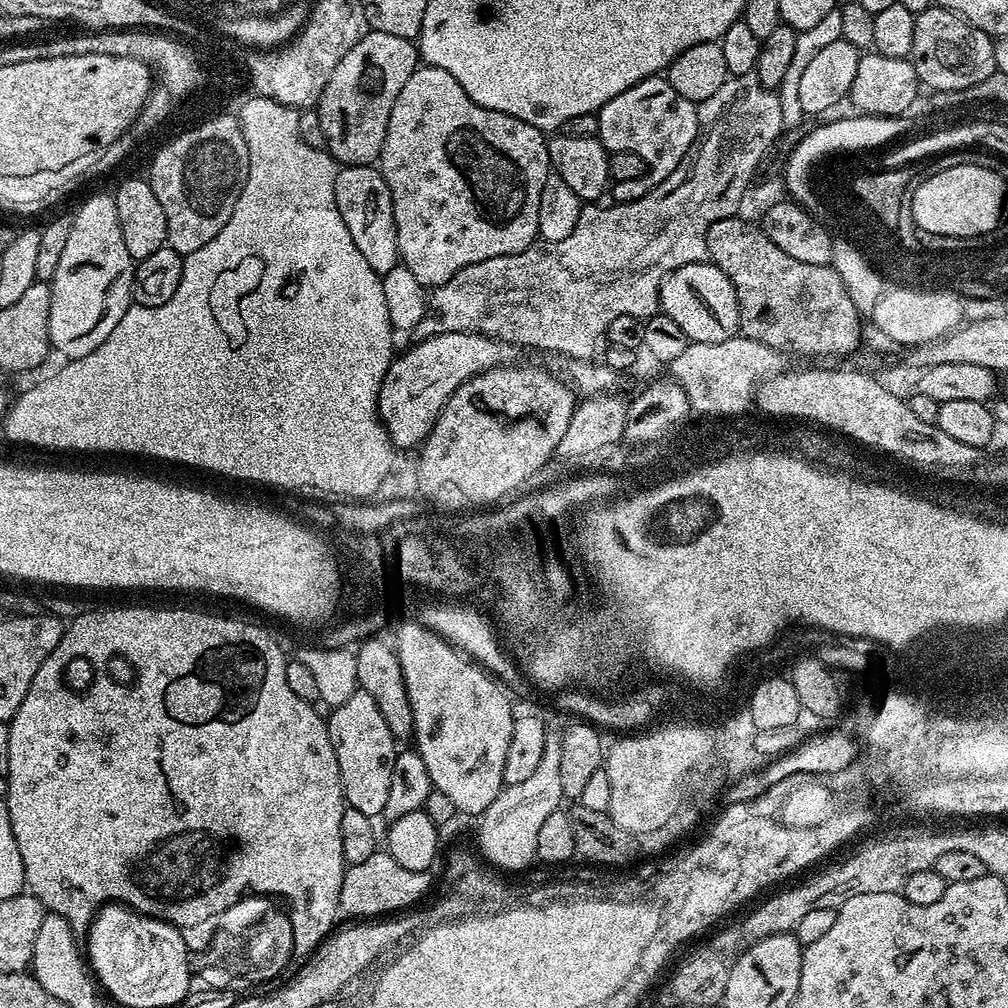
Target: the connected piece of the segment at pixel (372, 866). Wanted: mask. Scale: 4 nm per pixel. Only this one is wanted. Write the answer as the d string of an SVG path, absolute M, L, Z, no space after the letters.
M378 850L366 858L366 862L345 867L340 891L340 912L350 918L384 918L389 914L400 914L411 904L416 904L428 892L432 884L431 871L419 872L398 866L387 850Z

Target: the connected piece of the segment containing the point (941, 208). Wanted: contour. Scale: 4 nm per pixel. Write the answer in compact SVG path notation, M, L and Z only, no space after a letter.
M957 164L942 173L929 176L915 185L911 193L911 223L917 229L942 236L975 237L994 231L1002 224L1004 180L992 168L980 164Z

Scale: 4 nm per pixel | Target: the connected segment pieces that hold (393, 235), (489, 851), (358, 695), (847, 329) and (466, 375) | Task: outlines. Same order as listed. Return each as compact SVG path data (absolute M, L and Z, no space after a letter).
M347 165L341 167L335 178L335 204L350 233L350 238L370 263L370 268L386 276L399 263L397 228L394 222L393 199L380 170L373 165Z
M549 738L542 750L542 762L538 762L534 775L526 778L526 782L501 788L498 798L494 798L494 802L480 813L474 844L481 857L493 868L514 874L512 872L520 872L534 864L540 829L550 814L561 811L563 804L560 803L566 800L562 790L561 762L560 740Z
M359 690L350 694L350 699L342 702L342 706L331 709L330 715L326 723L334 746L334 758L338 758L345 805L362 810L362 814L373 818L383 817L390 791L390 770L394 770L398 751L397 737L390 734L390 726L386 726L386 718L382 718L378 702L374 702L370 694Z
M734 215L714 222L706 234L706 250L708 260L722 270L734 286L740 311L739 331L743 336L754 342L762 342L762 346L770 346L789 357L848 356L855 348L859 349L862 317L835 268L790 258L786 250L778 250L778 246L770 242L763 227L756 225L755 228L750 221L740 219L739 215Z
M440 332L415 341L409 352L393 359L380 387L380 420L397 449L423 445L446 402L470 378L517 359L517 345L505 344L477 332Z

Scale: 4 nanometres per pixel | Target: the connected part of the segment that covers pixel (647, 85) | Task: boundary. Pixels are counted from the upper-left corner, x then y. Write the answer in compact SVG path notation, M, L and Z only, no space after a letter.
M663 75L651 76L618 94L618 98L610 98L600 107L599 140L609 153L618 150L630 150L630 154L638 154L642 158L645 171L642 178L634 182L615 182L611 185L610 196L613 201L637 200L647 194L651 188L661 184L680 163L684 161L688 151L700 132L697 101L682 98L674 86Z

